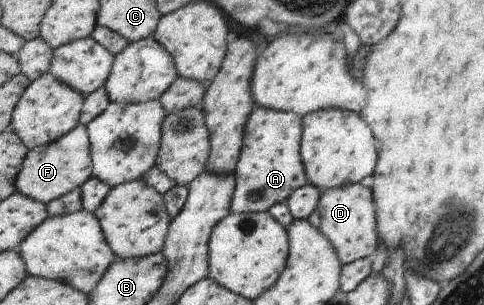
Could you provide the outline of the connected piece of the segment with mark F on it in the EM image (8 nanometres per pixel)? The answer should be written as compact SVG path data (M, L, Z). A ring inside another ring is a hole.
M80 124L67 136L52 144L29 150L17 180L17 192L48 205L82 188L92 177L93 163L89 131L86 125Z

